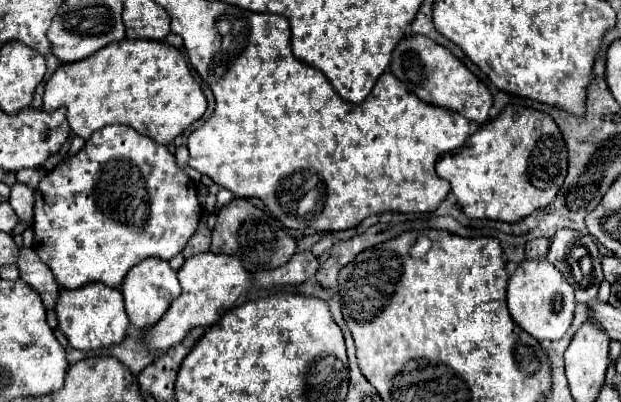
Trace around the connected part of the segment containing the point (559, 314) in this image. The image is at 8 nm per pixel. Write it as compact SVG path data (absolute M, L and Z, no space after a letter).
M525 259L517 265L507 285L507 305L513 321L537 341L555 341L573 321L575 295L569 281L547 259Z

